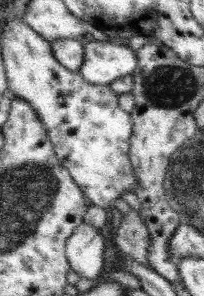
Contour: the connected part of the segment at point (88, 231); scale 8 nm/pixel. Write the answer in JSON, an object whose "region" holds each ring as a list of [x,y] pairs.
{"region":[[[84,223],[70,238],[67,255],[73,271],[82,279],[96,280],[104,268],[105,238],[92,224]]]}

